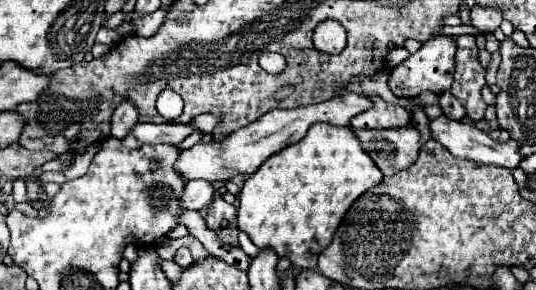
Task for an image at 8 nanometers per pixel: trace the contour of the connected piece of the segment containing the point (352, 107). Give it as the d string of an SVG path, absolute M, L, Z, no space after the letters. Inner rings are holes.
M347 93L323 103L315 103L315 105L307 105L307 107L295 107L295 109L273 109L267 115L263 115L263 119L231 133L227 139L223 139L221 143L197 143L191 149L185 149L179 153L179 163L175 163L175 167L179 167L179 171L183 171L185 179L207 179L211 183L215 181L229 181L231 177L235 177L237 173L247 173L251 175L269 155L281 151L283 147L303 139L307 135L307 129L313 123L325 121L331 125L347 125L355 115L367 111L369 107L373 107L373 101L367 99L361 93Z

